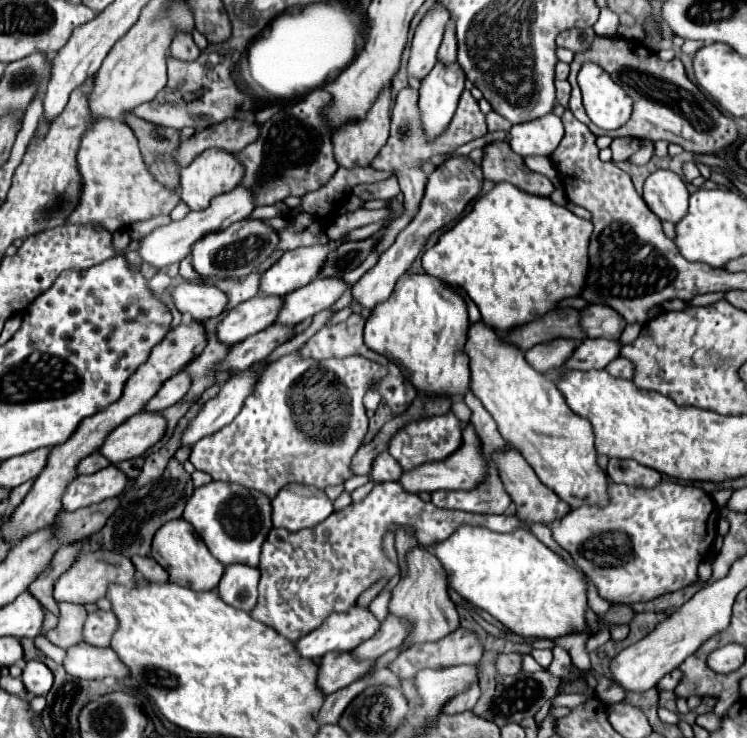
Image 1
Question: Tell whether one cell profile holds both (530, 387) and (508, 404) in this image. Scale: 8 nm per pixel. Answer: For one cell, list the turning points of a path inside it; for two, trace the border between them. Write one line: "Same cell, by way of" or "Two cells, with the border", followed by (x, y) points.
Same cell, by way of (517, 393)

